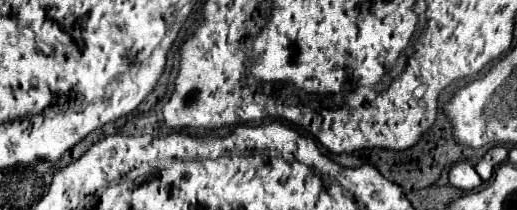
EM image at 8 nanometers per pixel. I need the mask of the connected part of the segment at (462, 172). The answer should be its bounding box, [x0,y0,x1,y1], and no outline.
[449,162,483,190]

